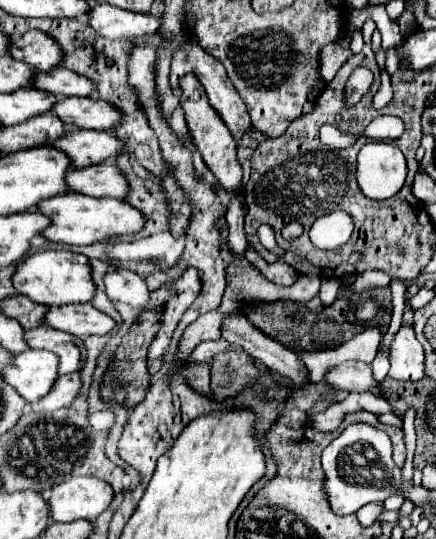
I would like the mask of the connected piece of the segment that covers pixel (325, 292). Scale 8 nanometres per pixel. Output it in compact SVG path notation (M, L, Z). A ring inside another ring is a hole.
M324 278L321 280L321 284L318 297L322 300L322 304L328 307L338 297L341 282L336 278Z

